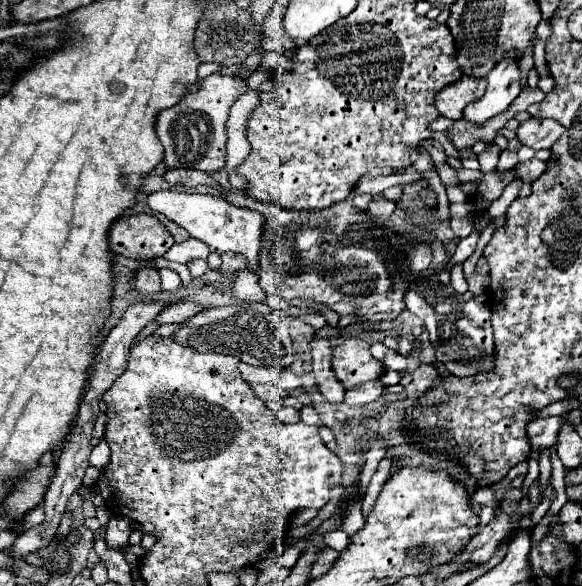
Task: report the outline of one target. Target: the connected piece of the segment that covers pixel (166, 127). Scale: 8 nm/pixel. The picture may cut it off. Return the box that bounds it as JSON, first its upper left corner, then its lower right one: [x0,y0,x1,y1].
[156,74,246,172]

